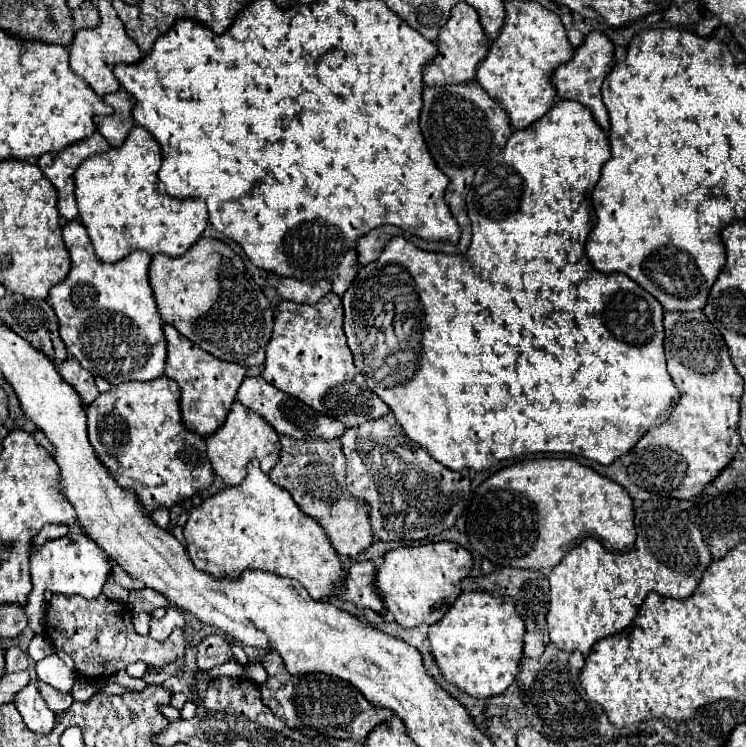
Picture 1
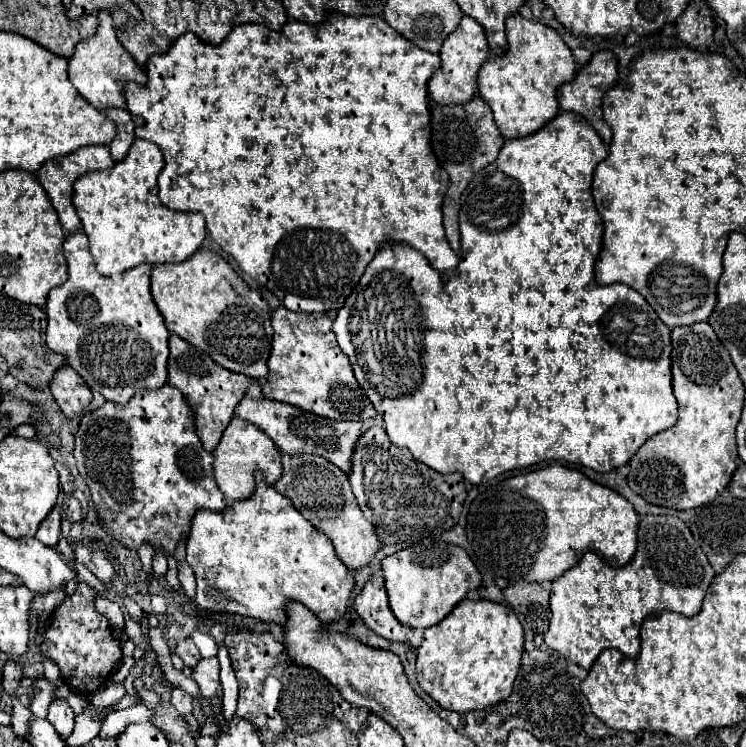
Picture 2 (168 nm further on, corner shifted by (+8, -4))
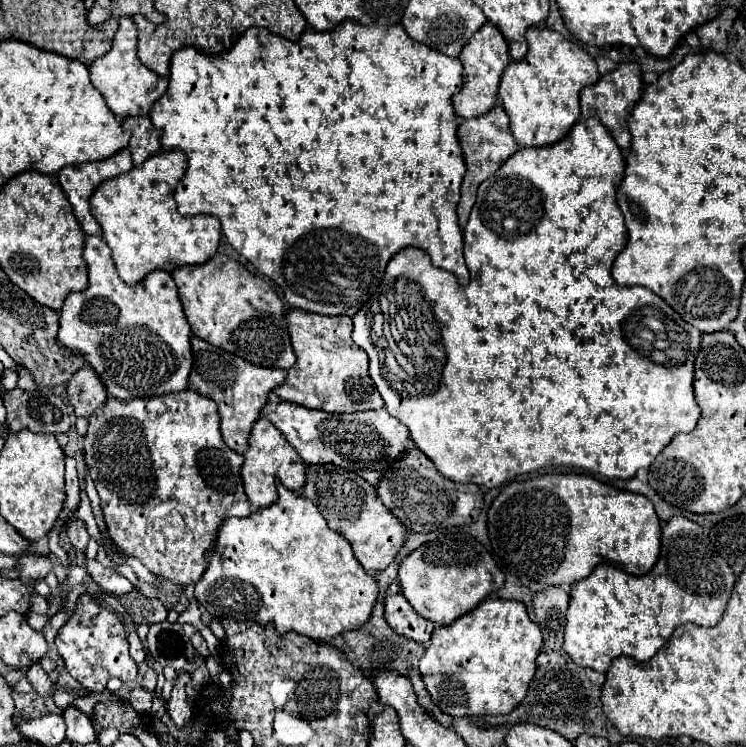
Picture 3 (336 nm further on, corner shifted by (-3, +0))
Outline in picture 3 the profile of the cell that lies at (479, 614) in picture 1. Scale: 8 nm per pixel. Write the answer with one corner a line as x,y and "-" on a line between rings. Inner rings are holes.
485,599
471,613
459,617
447,627
437,627
431,635
429,647
419,661
419,671
429,691
433,703
447,715
465,717
465,715
507,715
511,713
529,691
529,683
537,669
537,655
541,653
543,637
537,623
527,615
527,609
521,601
505,599

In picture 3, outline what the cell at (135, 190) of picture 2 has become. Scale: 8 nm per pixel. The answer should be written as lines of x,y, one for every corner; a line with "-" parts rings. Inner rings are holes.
161,151
149,157
143,165
133,167
129,173
119,175
115,179
105,181
91,197
91,213
103,229
103,237
111,247
111,255
119,277
127,285
135,285
145,279
151,271
175,271
183,265
201,265
209,261
219,247
221,241
221,223
215,215
197,215
197,217
183,217
177,213
177,205
173,199
175,187
179,185
181,177
187,171
187,157
181,151

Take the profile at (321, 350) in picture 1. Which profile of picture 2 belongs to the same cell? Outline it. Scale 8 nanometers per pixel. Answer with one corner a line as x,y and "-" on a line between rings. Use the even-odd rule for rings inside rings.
278,307
272,313
272,351
268,357
268,377
262,389
266,399
290,403
304,411
336,421
368,421
378,411
368,403
364,391
360,391
348,357
340,351
332,323
334,311
326,313
294,313
286,307

